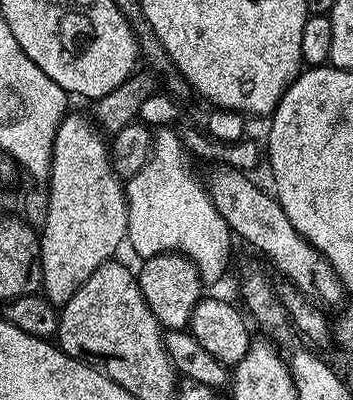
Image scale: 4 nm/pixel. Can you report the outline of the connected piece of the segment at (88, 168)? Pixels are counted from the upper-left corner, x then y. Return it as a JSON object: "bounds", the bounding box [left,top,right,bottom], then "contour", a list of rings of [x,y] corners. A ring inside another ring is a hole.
{"bounds":[40,112,126,308],"contour":[[[73,112],[67,113],[55,136],[55,146],[51,158],[51,170],[48,179],[48,197],[45,199],[46,224],[40,230],[40,264],[42,265],[41,293],[56,308],[64,307],[72,296],[96,272],[96,268],[109,262],[114,254],[126,242],[126,191],[123,183],[110,169],[110,152],[107,143],[92,132],[91,123],[77,118]]]}

